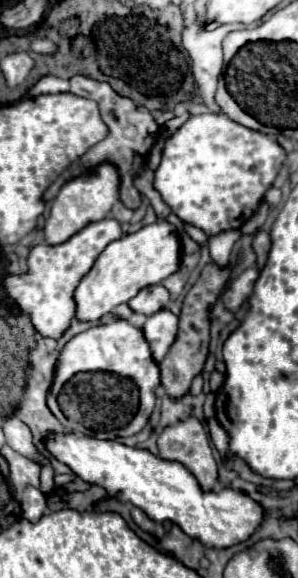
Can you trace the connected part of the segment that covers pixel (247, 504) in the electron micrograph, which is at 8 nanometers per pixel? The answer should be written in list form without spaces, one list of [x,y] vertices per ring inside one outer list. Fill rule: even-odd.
[[[51,434],[51,438],[47,438],[47,448],[59,462],[65,462],[85,482],[103,486],[109,496],[119,502],[131,502],[155,522],[175,522],[185,534],[197,538],[203,546],[233,546],[247,540],[261,524],[263,508],[247,494],[233,488],[205,492],[183,464],[157,458],[147,450],[129,448],[115,440],[99,440],[83,434]]]

